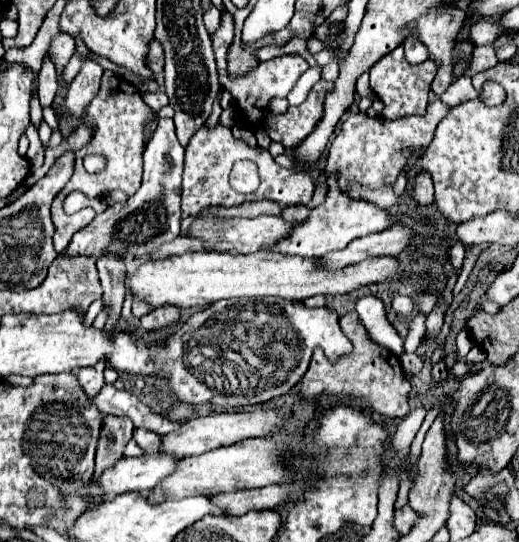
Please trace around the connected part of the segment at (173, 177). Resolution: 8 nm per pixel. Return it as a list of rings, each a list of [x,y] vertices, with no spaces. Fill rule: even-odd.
[[[159,118],[157,128],[151,134],[143,162],[143,184],[123,204],[109,206],[103,214],[97,214],[95,220],[79,230],[61,256],[115,256],[125,260],[145,258],[157,252],[165,242],[171,242],[179,236],[179,216],[181,216],[181,174],[183,174],[183,154],[185,148],[179,144],[175,134],[175,124],[171,118]]]

